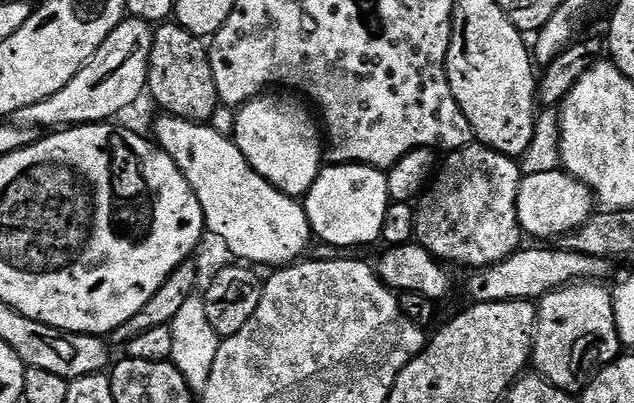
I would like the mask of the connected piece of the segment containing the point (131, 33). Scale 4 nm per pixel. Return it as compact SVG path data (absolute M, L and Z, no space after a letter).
M124 18L121 23L101 42L97 54L77 70L77 74L69 82L69 86L61 86L57 94L37 102L33 106L25 106L17 113L17 120L23 126L38 126L43 130L59 130L64 126L78 126L81 124L97 124L100 122L111 122L116 119L118 112L126 110L130 104L138 102L147 92L147 75L149 74L149 54L153 50L153 38L155 28L148 21L134 18Z

